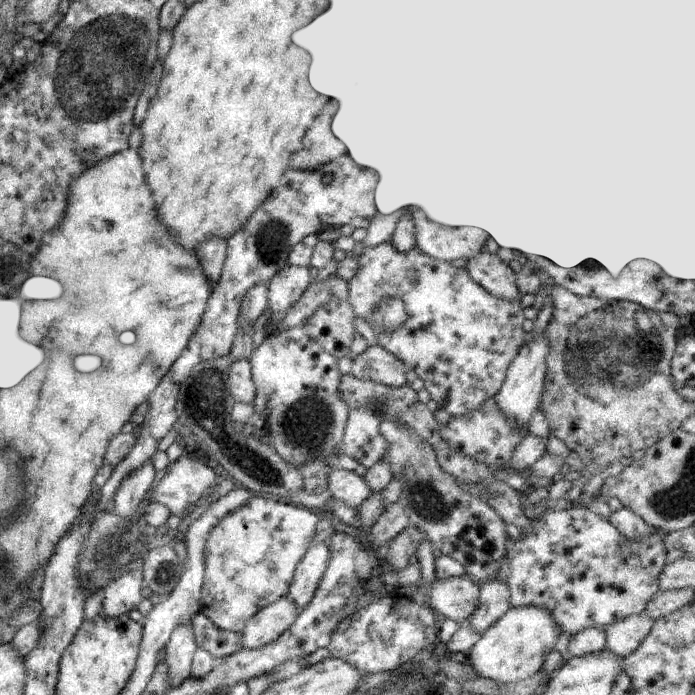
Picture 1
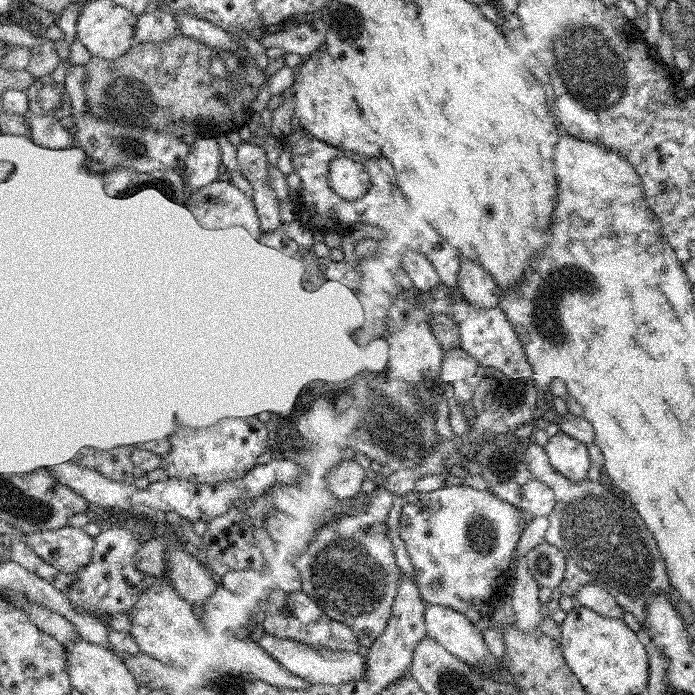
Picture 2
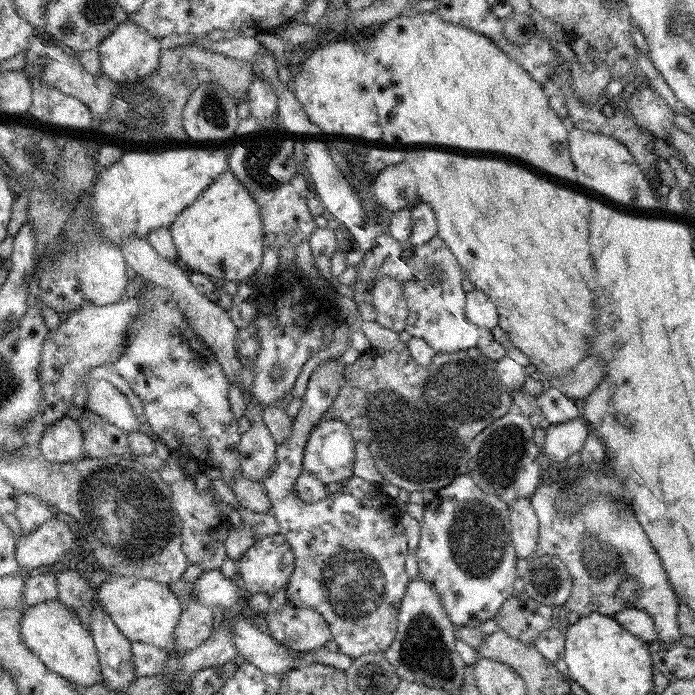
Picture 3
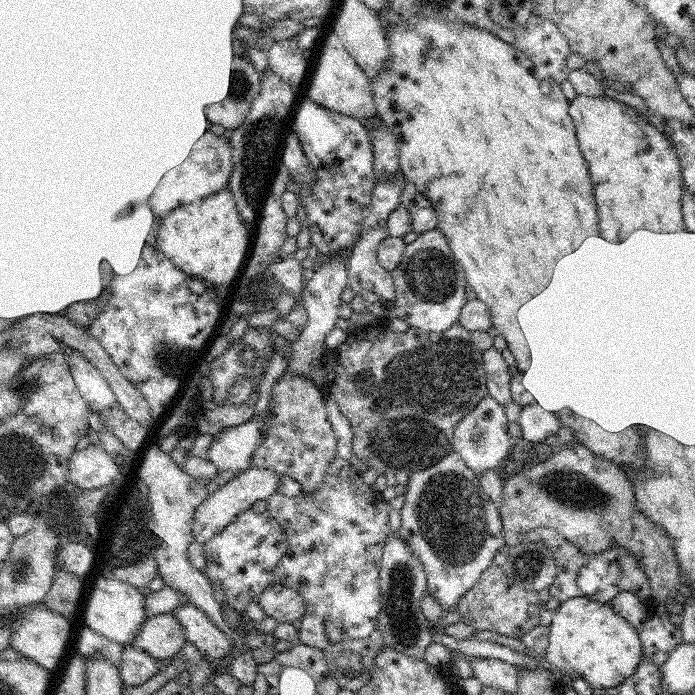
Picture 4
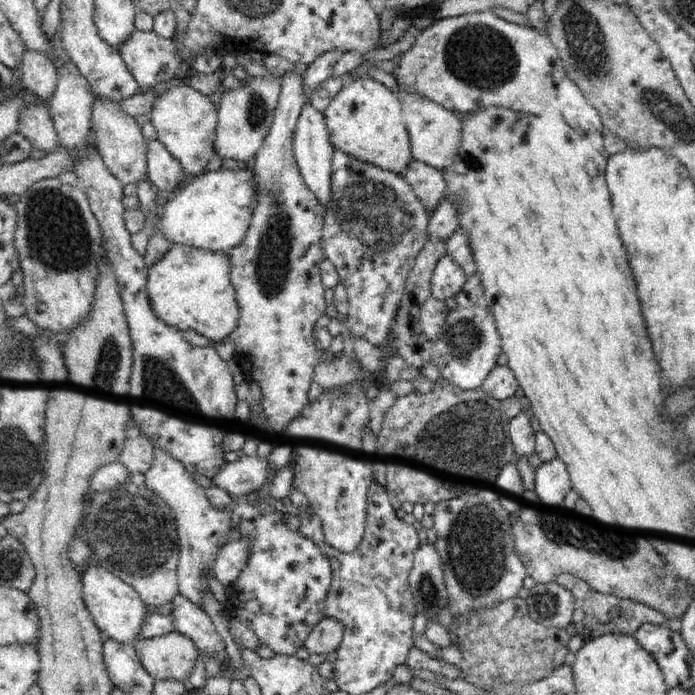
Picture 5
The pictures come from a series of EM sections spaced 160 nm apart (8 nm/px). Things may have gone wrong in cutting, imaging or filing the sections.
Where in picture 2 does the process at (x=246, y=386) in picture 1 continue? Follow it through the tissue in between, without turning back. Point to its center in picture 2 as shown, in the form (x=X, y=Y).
(x=459, y=366)

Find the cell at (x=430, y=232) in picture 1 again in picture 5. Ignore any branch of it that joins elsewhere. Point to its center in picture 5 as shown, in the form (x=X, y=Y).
(x=190, y=289)

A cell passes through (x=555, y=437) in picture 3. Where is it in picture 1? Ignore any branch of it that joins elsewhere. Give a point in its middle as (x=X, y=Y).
(x=130, y=491)

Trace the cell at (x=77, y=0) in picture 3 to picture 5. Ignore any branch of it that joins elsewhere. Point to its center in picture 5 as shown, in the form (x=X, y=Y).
(x=155, y=61)

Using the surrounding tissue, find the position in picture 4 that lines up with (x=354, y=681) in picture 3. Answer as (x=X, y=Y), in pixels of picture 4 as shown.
(x=328, y=665)

